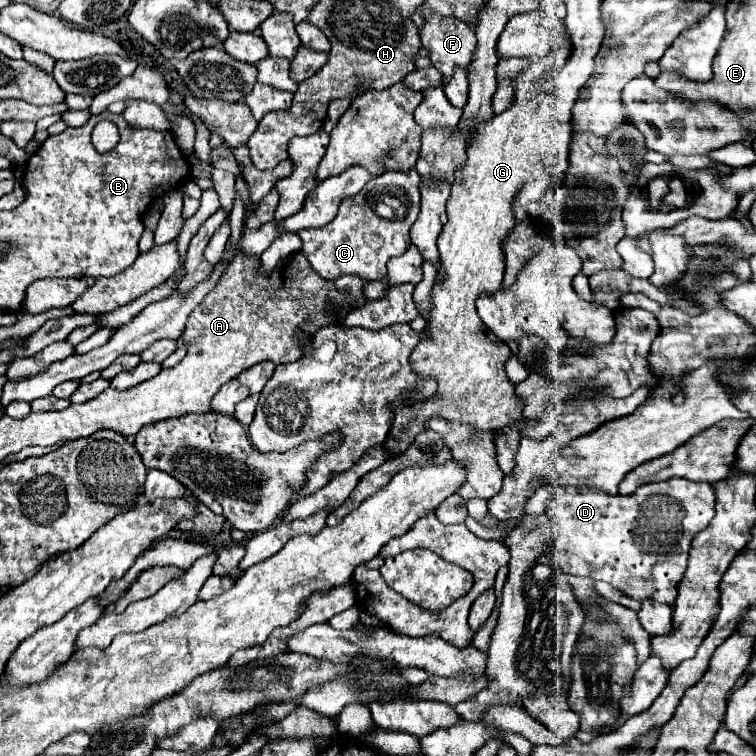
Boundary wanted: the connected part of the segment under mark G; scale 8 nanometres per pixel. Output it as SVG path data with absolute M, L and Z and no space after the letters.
M529 67L521 77L517 77L515 83L515 103L511 109L503 111L501 115L495 115L493 121L487 121L481 125L481 133L477 135L477 141L467 147L467 163L465 169L461 169L461 181L451 187L451 201L447 203L447 215L449 221L443 227L443 233L439 237L439 253L441 253L441 267L445 273L445 279L441 283L433 285L433 309L429 315L429 329L427 339L423 339L417 345L417 351L411 355L411 365L419 375L435 377L439 383L439 391L435 397L413 403L413 405L395 405L395 423L391 427L391 433L385 441L385 447L391 457L397 453L403 453L413 439L425 431L425 423L433 415L441 415L447 421L457 423L469 423L477 429L501 429L509 425L509 421L519 421L523 415L523 399L515 393L515 383L511 383L505 375L505 363L511 357L511 351L507 343L503 343L477 315L475 301L483 291L499 291L503 283L503 271L505 271L505 255L503 255L503 241L509 235L509 231L517 225L513 215L513 201L519 189L535 179L539 173L539 167L555 165L559 155L565 153L571 141L571 119L573 113L561 109L561 105L555 105L553 97L553 81L545 81L539 77L539 71L535 67Z

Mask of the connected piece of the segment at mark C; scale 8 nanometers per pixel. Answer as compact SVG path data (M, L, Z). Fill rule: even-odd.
M411 169L409 173L399 173L399 171L387 171L383 175L373 177L357 195L341 201L337 217L327 223L325 227L319 229L301 229L297 235L303 241L303 253L313 265L313 269L323 277L323 279L337 279L341 275L359 275L365 279L383 279L387 275L387 261L395 255L403 255L407 247L411 245L409 239L409 227L419 215L419 185L421 179L417 177L417 171ZM379 205L385 205L391 209L391 213L385 217L385 213L377 213Z

